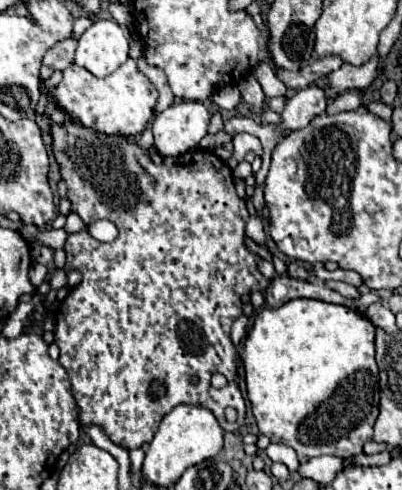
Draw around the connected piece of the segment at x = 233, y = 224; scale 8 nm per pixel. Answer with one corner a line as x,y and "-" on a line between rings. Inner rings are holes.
46,81
40,83
40,91
46,95
48,103
46,103
46,115
50,119
50,135
52,135
52,149
54,149
54,157
56,157
56,163
60,167
60,175
62,175
62,181
66,183
68,187
68,199
72,203
72,211
80,215
80,219
84,221
84,225
90,225
94,221
100,221
100,219
108,219
112,221
120,235
114,239
114,243
100,243
96,241
86,229
80,231
80,233
72,233
68,235
66,239
66,245
64,245
64,251
66,251
66,265
64,265
64,271
80,271
82,273
82,283
78,287
74,287
68,297
58,305
56,309
56,331
54,331
54,343
58,345
60,349
60,363
62,367
66,367
68,375
70,375
70,381
72,381
72,393
74,393
74,399
76,399
76,405
78,405
78,419
84,427
90,427
90,425
98,425
104,429
104,433
110,437
112,443
120,445
120,447
126,447
126,449
138,449
142,447
144,443
150,443
162,417
166,413
170,413
176,405
194,405
194,407
204,407
208,411
214,413
214,417
218,419
220,427
224,431
238,431
246,419
246,403
244,403
244,397
234,381
236,377
236,365
238,365
238,359
236,359
236,347
230,339
230,327
232,323
242,315
242,303
240,303
240,297
244,293
254,293
254,291
264,291
268,287
268,279
260,273
258,269
258,255
252,253
246,243
244,243
244,227
246,227
246,221
248,221
248,209
246,209
246,203
244,199
240,199
236,195
236,189
234,189
234,179
232,179
232,169
228,167
226,161
222,161
220,157
216,157
214,153
210,151
204,151
204,149
194,149
194,151
188,151
186,155
176,155
176,157
162,157
162,163
156,165
148,151
144,147
140,147
136,141
130,141
128,137
124,135
102,135
100,131
90,131
90,127
82,127
78,123
74,123
74,119
70,119
70,115
66,115
66,111
62,111
62,107
58,107
58,103
54,103
54,93
52,89
46,85
-
112,163
122,163
122,171
124,175
114,175
112,177
-
214,373
222,373
226,379
228,379
228,385
224,389
214,389
210,385
210,377
-
196,375
198,377
198,385
192,385
190,383
190,377
-
226,407
234,407
238,411
238,419
236,423
228,423
224,419
224,409

